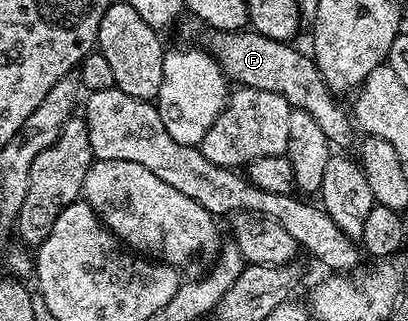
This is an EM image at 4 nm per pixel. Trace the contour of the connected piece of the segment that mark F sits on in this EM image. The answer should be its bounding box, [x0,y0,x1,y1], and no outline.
[207,28,355,148]

